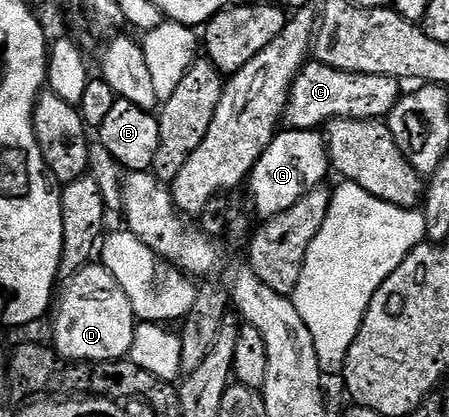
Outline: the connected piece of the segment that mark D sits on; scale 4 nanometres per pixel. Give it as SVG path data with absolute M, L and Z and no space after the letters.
M101 265L84 267L65 283L68 284L64 292L62 287L54 307L56 320L52 323L51 342L55 351L74 363L105 363L125 358L134 341L138 320L122 285Z

